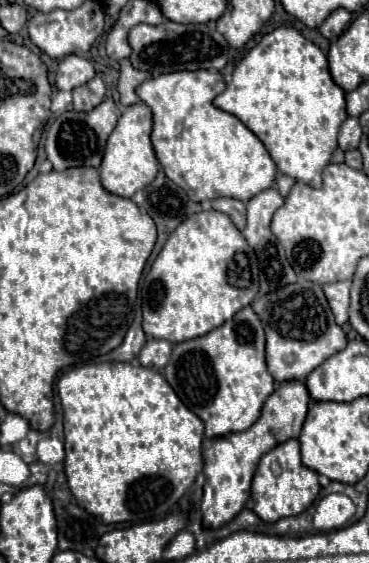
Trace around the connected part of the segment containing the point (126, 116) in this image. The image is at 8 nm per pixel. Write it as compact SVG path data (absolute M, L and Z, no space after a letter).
M139 102L129 108L119 116L115 130L107 138L107 148L103 154L103 162L99 166L101 182L103 188L111 194L131 198L137 190L149 186L159 170L159 162L155 158L153 146L151 146L151 128L153 128L153 116L147 104Z

